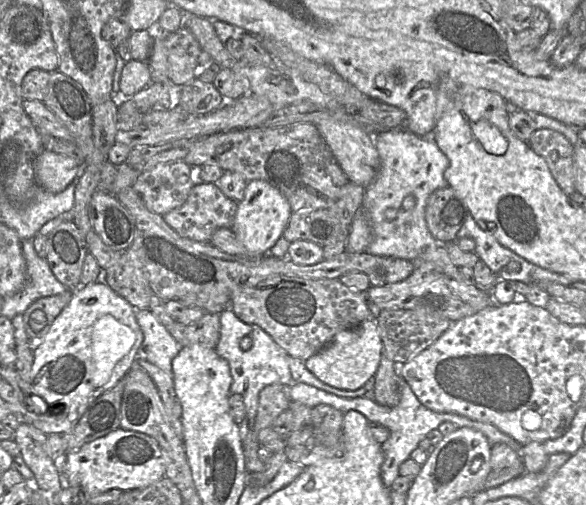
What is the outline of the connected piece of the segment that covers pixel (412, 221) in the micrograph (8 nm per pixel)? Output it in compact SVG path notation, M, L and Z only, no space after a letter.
M405 129L377 133L373 141L380 166L364 191L362 213L372 229L372 240L366 252L413 261L426 249L435 249L441 244L427 227L425 210L431 193L448 186L444 172L449 160L432 137L420 137Z

